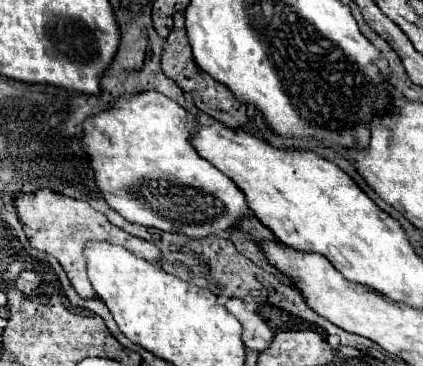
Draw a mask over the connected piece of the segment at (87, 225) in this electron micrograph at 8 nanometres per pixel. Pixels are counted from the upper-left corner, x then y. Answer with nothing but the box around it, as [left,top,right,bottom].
[16,190,162,298]

